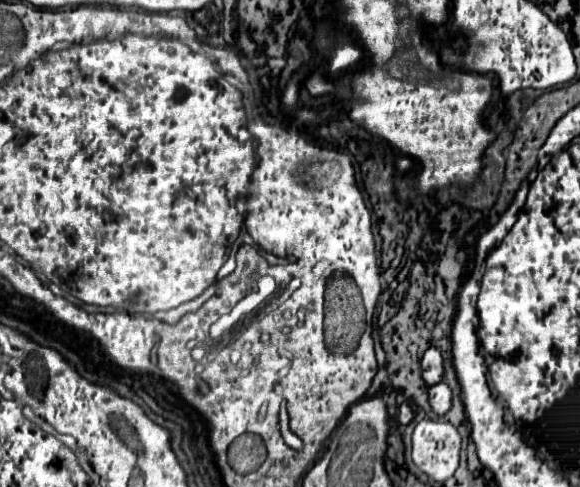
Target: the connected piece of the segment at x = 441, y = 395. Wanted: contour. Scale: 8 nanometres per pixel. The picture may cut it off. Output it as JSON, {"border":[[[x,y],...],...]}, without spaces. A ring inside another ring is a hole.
{"border":[[[439,382],[429,388],[429,404],[435,410],[435,414],[443,416],[451,408],[451,390],[445,382]]]}

